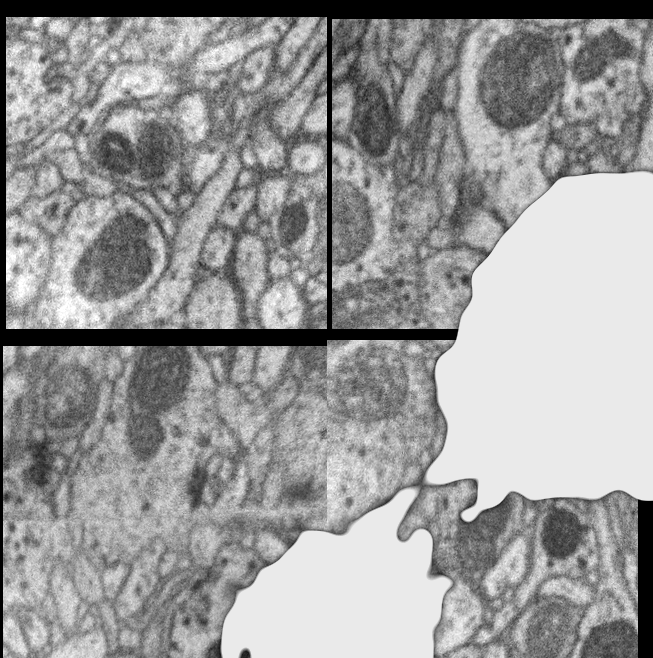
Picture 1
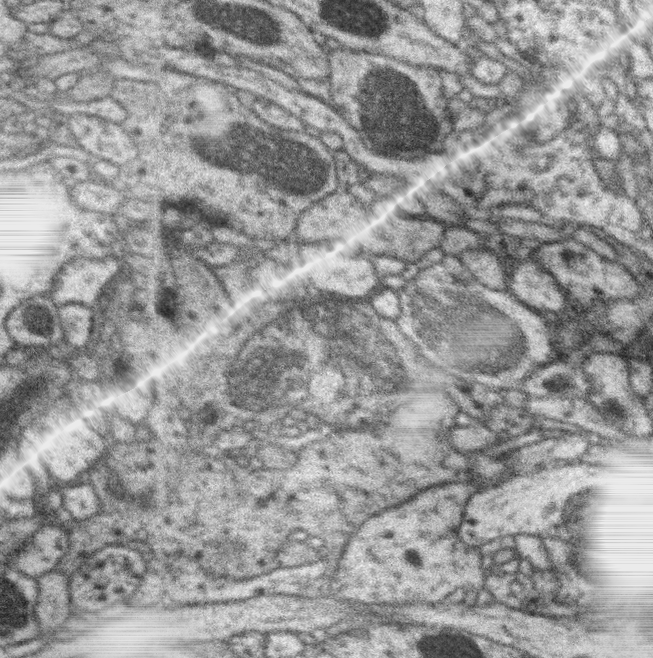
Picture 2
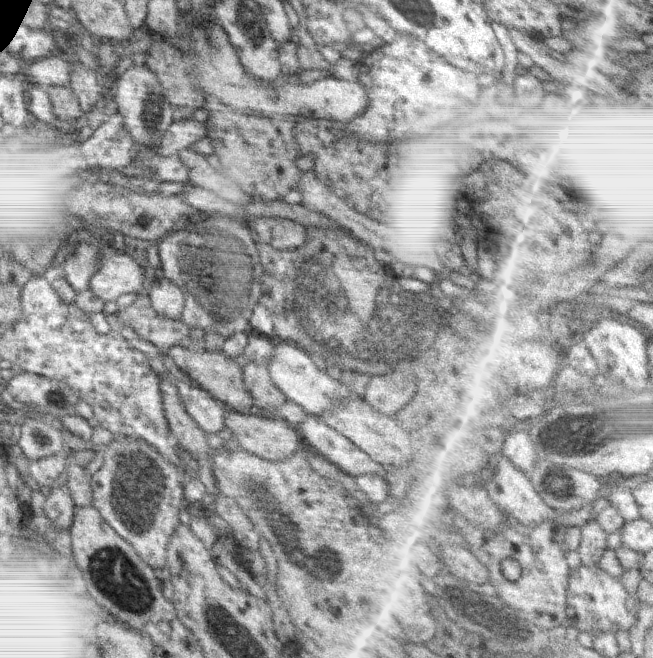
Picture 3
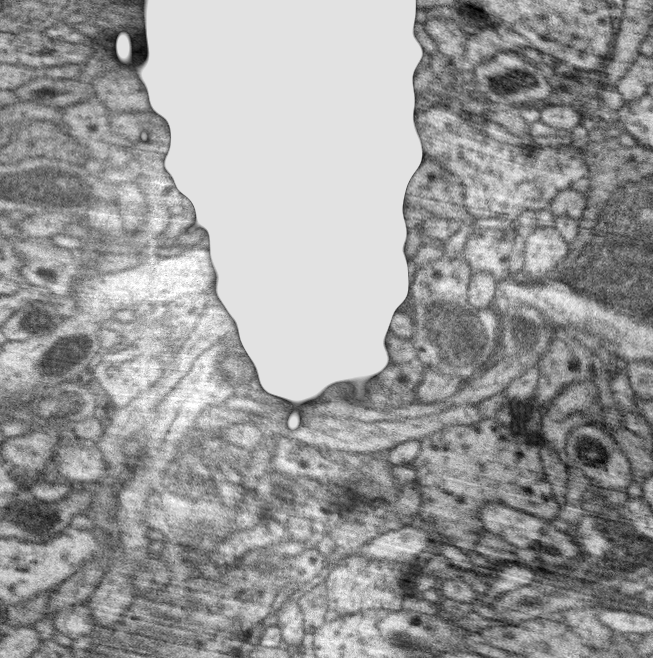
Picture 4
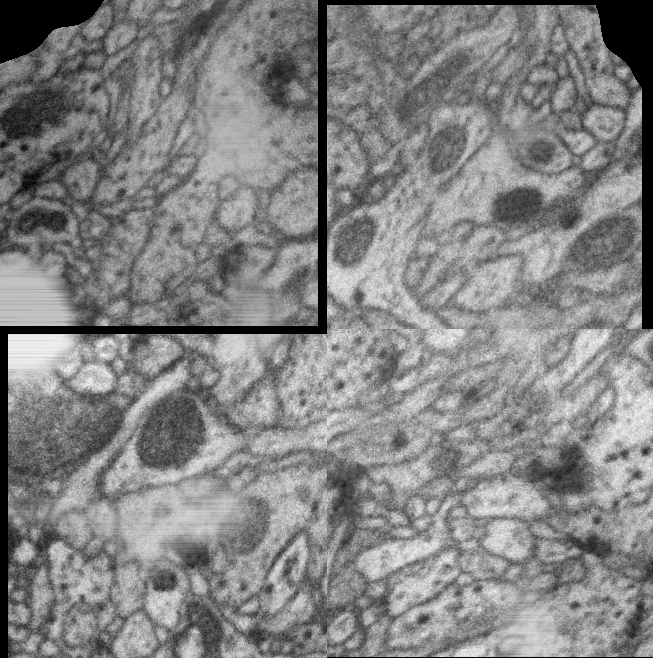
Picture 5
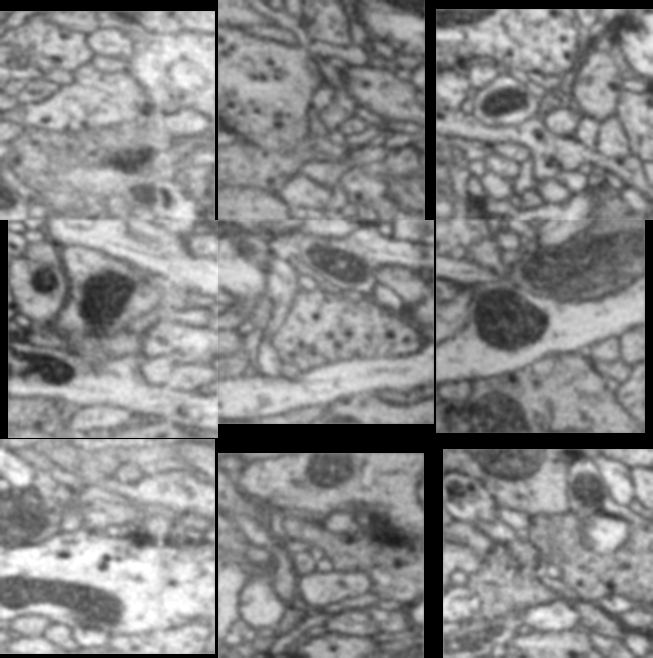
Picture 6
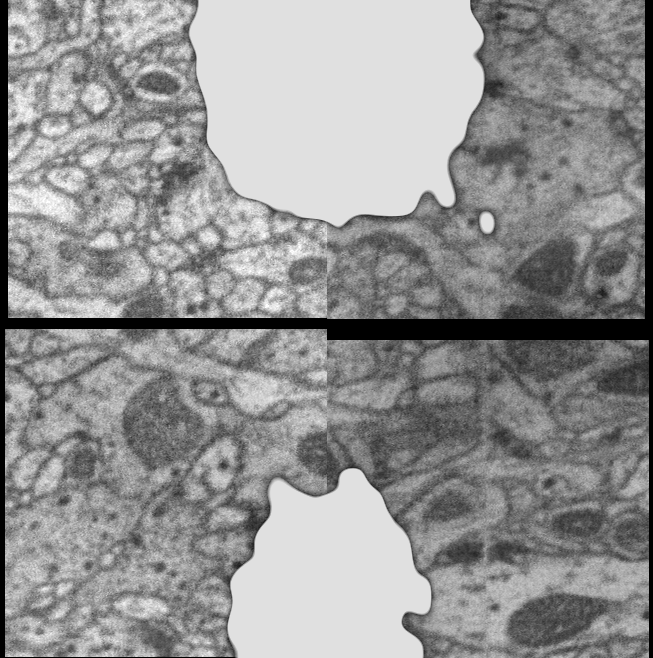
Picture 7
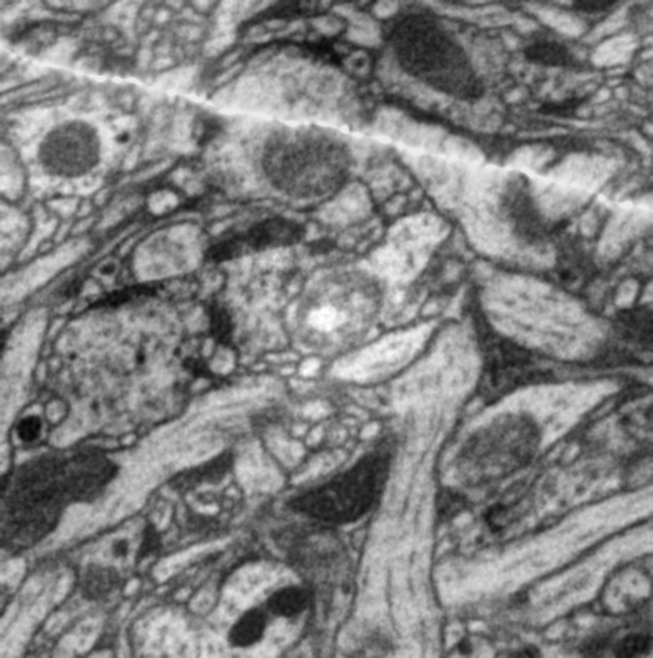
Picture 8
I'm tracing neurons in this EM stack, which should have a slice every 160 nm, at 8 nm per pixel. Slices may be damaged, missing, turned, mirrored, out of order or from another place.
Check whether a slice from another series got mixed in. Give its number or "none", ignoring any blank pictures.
8

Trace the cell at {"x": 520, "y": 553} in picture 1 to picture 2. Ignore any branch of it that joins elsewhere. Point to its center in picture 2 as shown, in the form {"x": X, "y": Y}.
{"x": 81, "y": 501}

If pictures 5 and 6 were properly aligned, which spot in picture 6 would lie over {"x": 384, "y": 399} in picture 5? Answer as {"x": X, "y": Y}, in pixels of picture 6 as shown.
{"x": 305, "y": 403}

